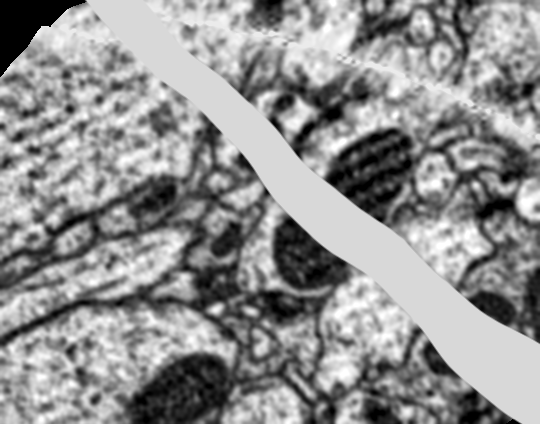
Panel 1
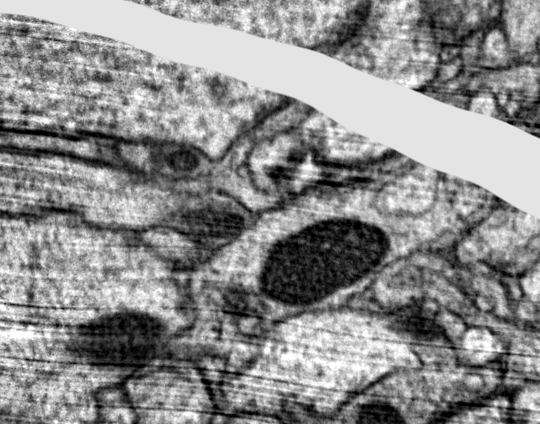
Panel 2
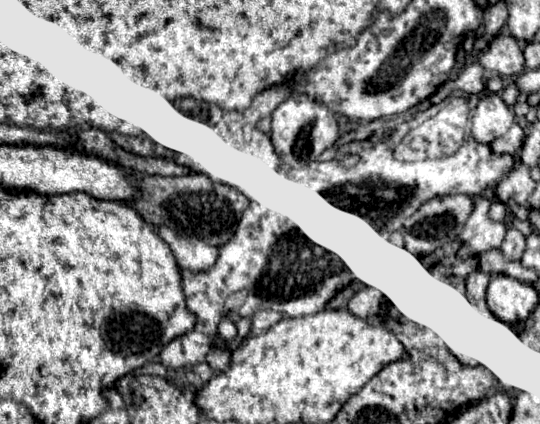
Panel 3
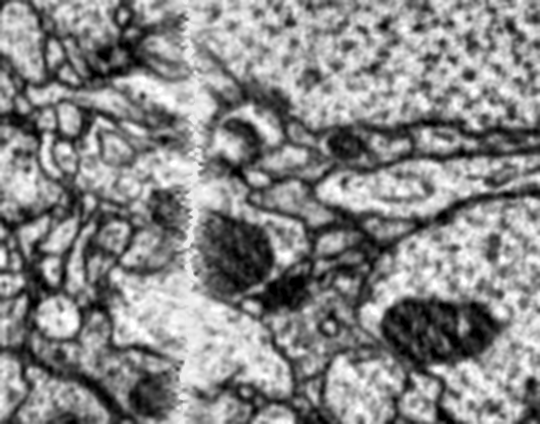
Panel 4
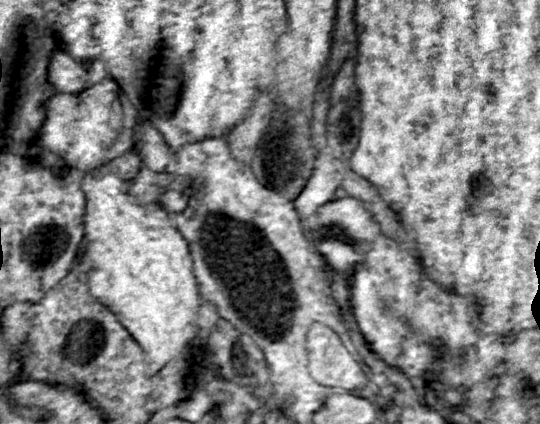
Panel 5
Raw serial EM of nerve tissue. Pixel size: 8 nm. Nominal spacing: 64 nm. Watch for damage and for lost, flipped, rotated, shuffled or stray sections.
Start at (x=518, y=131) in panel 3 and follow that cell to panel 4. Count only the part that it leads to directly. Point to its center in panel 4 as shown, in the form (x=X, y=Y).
(x=64, y=155)

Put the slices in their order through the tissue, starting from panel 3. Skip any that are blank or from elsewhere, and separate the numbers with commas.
3, 5, 2, 1, 4

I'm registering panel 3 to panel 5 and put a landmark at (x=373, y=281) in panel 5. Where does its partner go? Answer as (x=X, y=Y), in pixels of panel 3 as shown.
(x=355, y=96)

